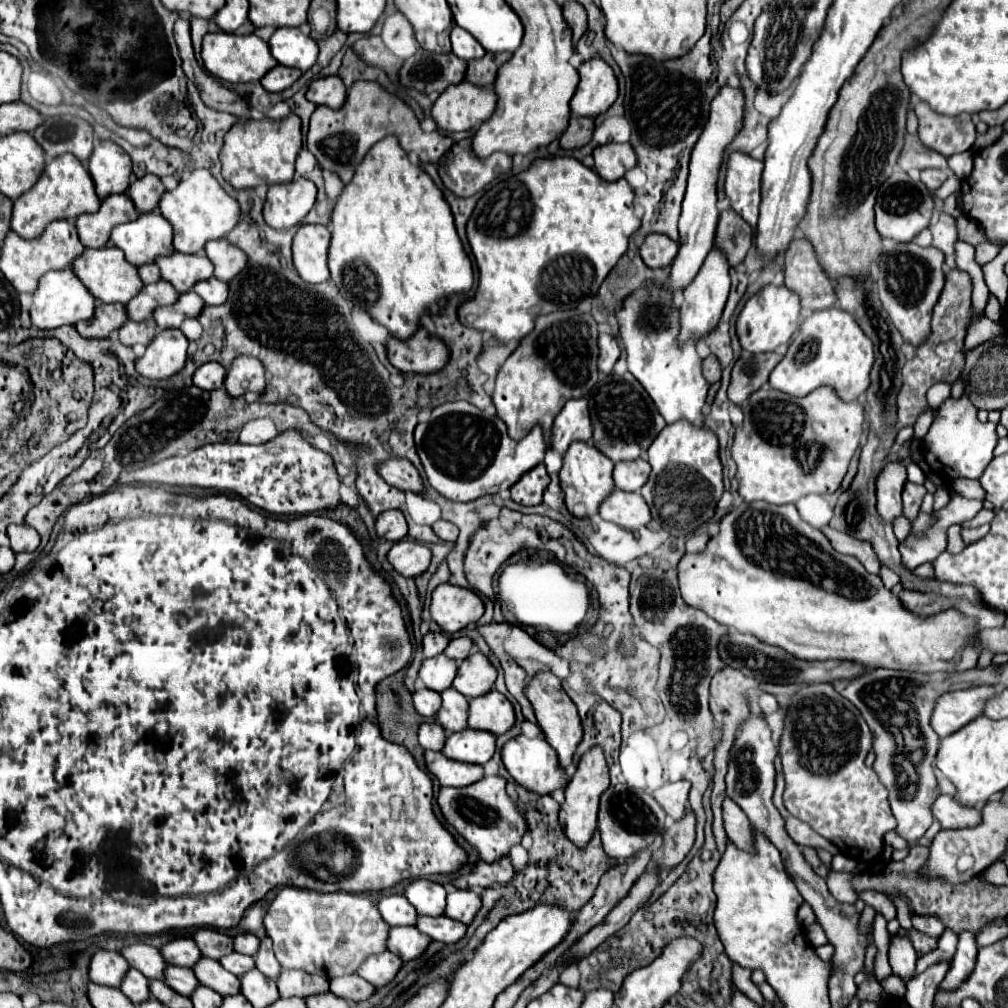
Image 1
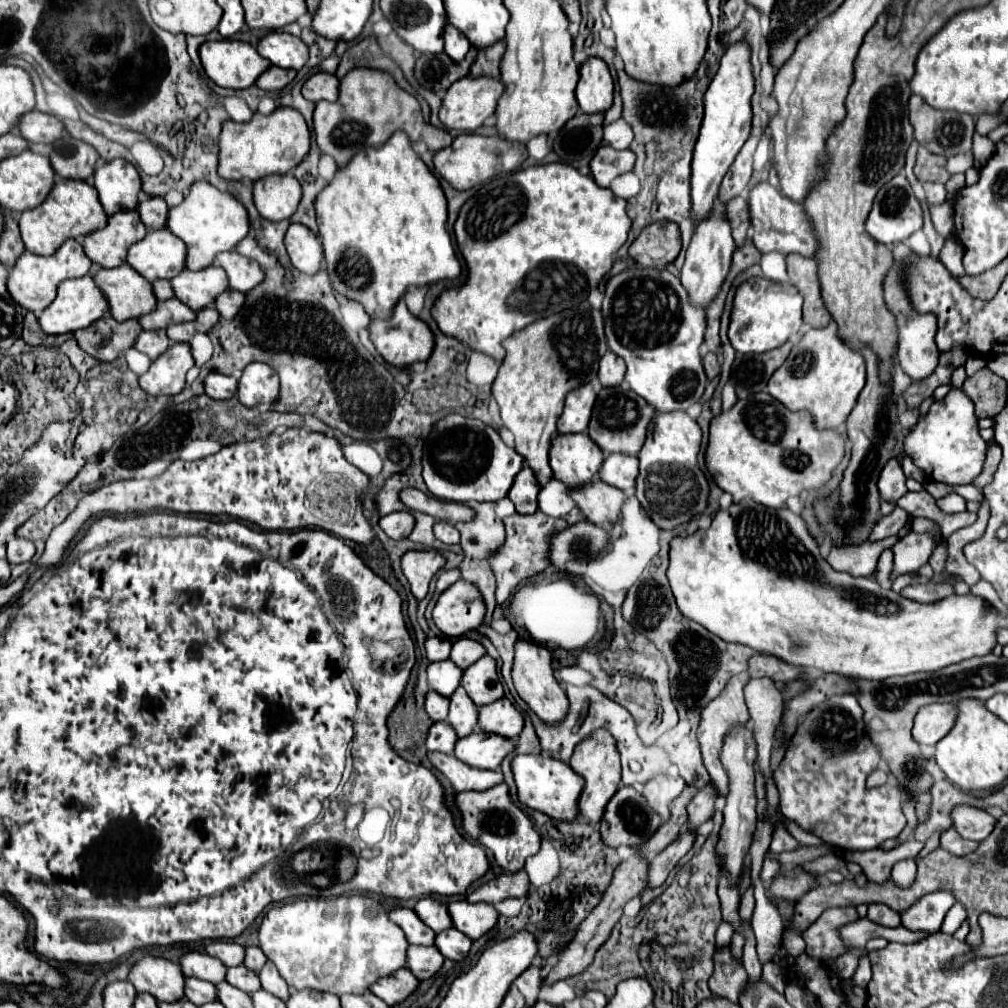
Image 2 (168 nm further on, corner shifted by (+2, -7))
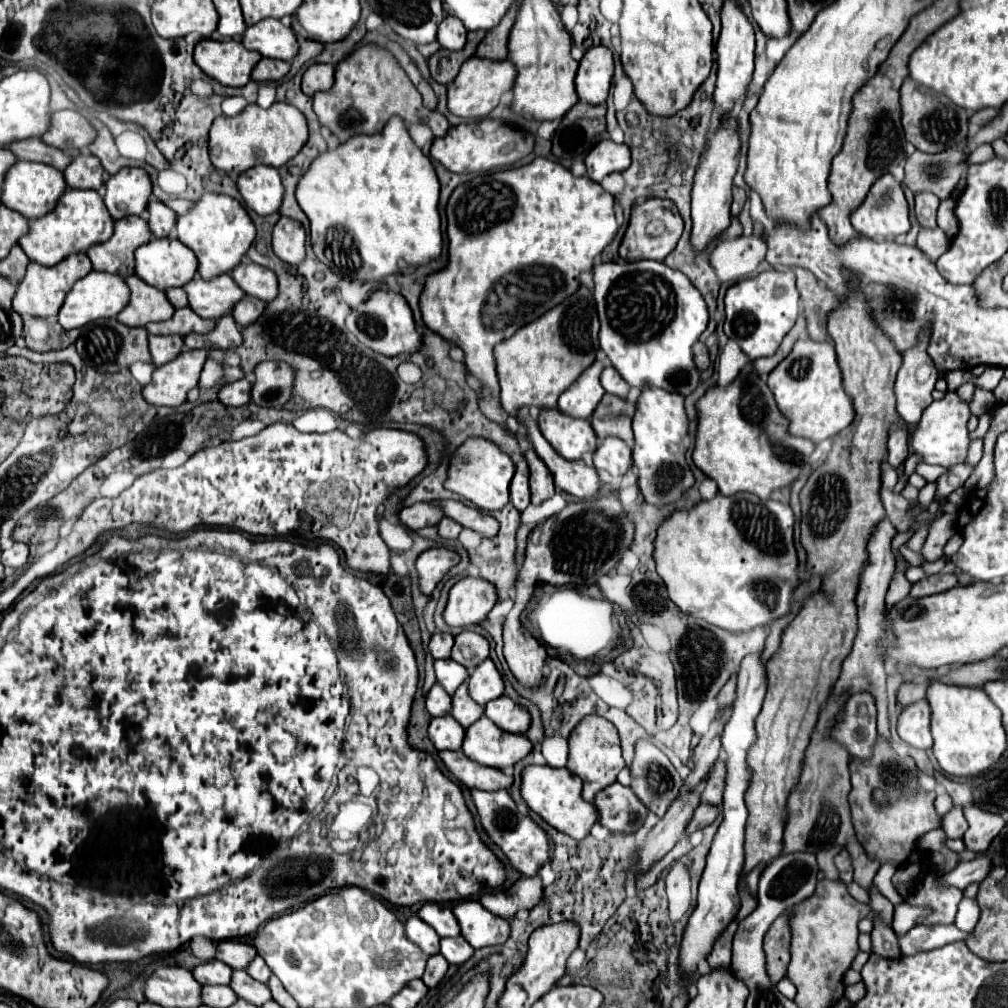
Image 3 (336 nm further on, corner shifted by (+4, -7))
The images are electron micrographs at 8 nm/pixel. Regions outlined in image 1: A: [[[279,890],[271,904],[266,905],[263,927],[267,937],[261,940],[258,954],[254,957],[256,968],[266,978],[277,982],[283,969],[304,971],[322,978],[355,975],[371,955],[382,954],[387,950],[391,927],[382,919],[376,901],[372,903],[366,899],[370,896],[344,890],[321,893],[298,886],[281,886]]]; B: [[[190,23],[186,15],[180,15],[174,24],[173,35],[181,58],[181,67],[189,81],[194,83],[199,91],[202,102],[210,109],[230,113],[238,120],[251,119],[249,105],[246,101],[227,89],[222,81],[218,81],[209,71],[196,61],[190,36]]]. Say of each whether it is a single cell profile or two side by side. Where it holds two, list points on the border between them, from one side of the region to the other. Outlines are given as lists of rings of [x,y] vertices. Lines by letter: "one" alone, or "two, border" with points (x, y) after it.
A: two, border (267, 936), (272, 944), (275, 958), (282, 970)
B: one

